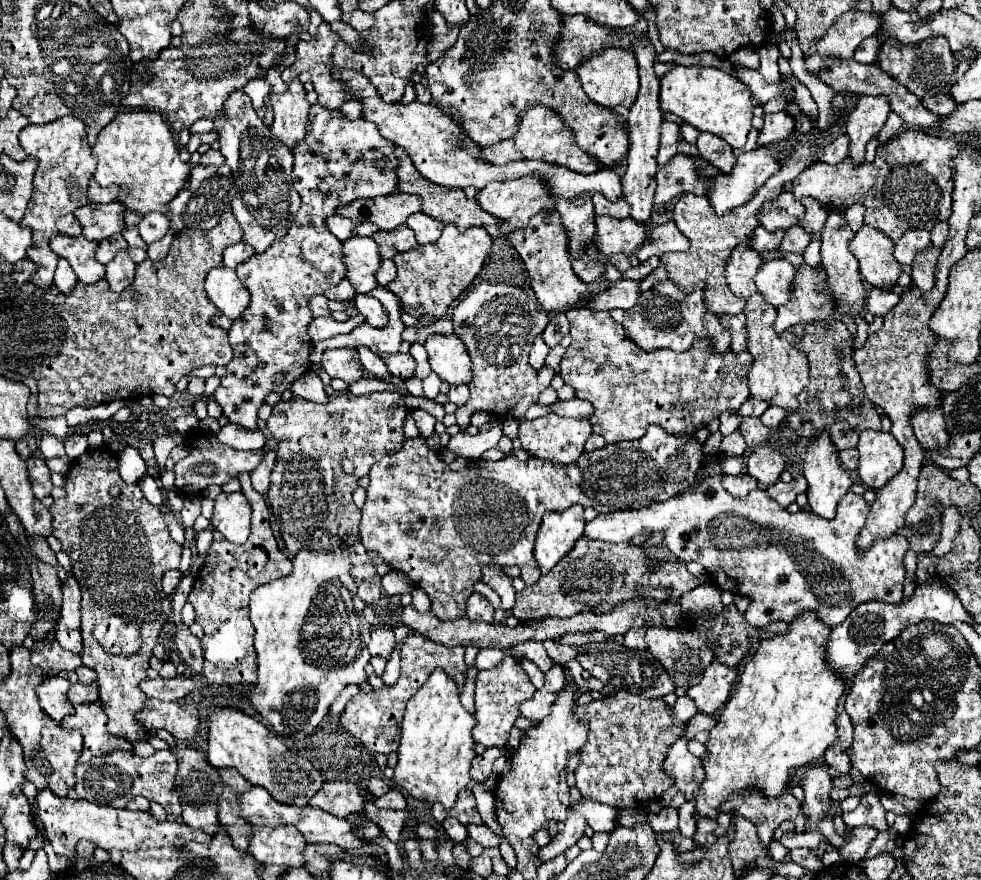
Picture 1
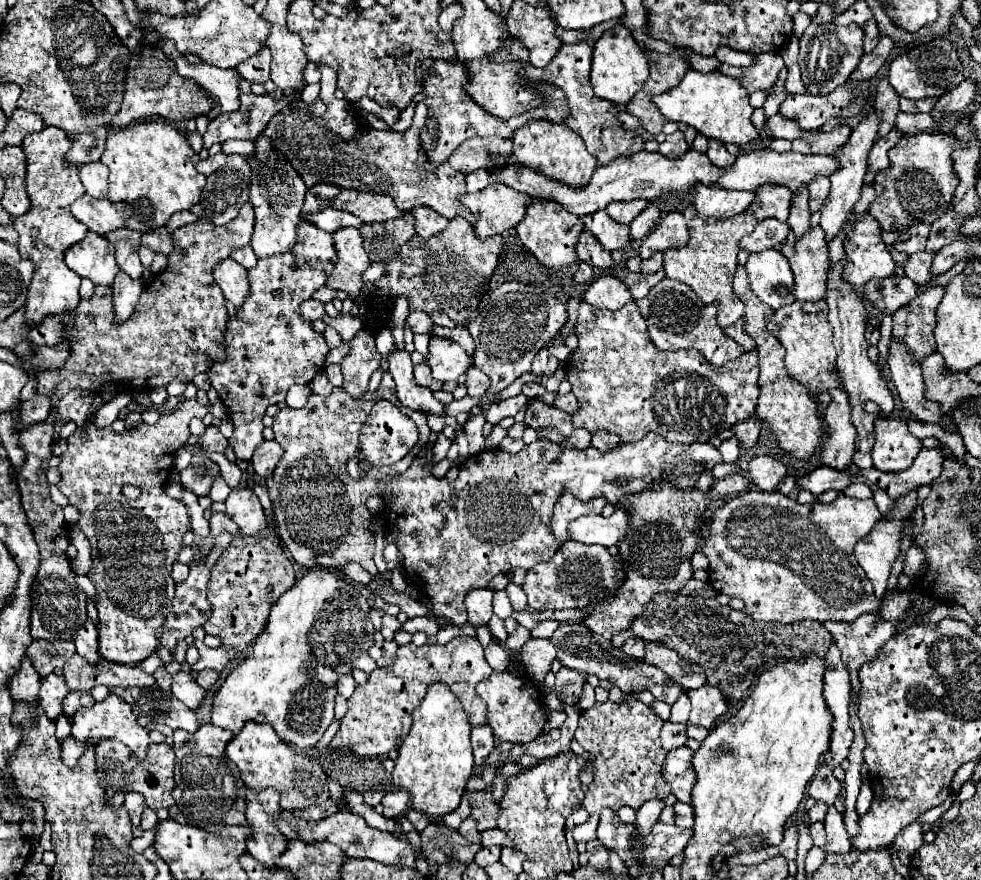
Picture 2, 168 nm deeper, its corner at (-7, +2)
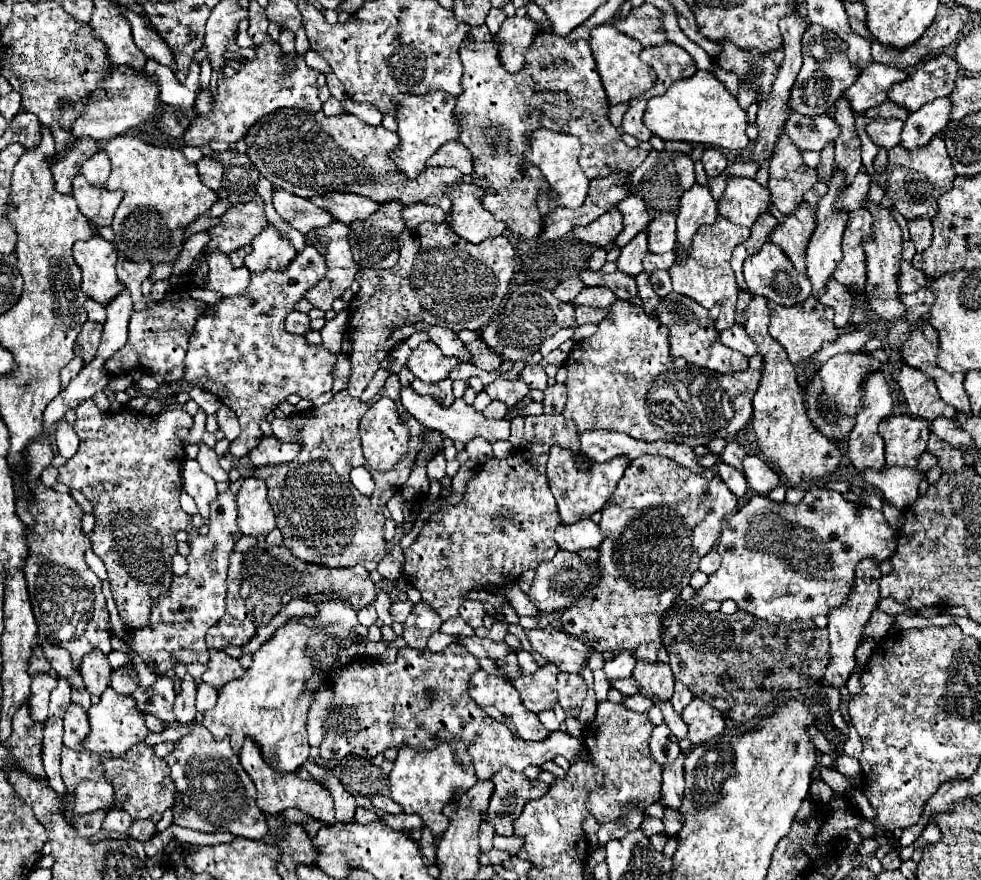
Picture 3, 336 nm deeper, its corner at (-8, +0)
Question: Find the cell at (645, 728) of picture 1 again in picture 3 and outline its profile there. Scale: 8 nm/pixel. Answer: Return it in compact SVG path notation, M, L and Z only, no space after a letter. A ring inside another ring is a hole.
M601 701L597 705L595 719L587 727L587 737L583 745L595 767L603 773L603 785L593 789L587 799L589 813L599 821L617 821L629 813L627 805L645 811L649 805L657 803L661 797L661 765L653 761L649 753L649 737L653 723L647 713L637 713L625 705L615 705L611 701Z

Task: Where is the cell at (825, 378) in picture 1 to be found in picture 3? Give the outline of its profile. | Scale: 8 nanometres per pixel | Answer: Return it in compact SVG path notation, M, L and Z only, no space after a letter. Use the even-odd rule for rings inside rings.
M809 297L807 301L793 305L793 307L783 307L783 305L775 305L769 301L769 311L771 311L771 323L769 323L769 335L779 341L787 353L789 353L789 361L793 365L803 367L807 379L805 379L805 387L811 385L815 371L817 371L817 363L815 363L815 355L821 351L823 343L831 343L837 341L839 331L833 323L833 309L819 303L815 297Z

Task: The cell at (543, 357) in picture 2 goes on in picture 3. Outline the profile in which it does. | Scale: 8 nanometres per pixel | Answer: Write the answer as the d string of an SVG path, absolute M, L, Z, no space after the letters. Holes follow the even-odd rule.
M527 365L521 373L519 373L519 377L531 387L531 389L545 389L547 387L547 373L545 373L545 369L541 367L541 365Z

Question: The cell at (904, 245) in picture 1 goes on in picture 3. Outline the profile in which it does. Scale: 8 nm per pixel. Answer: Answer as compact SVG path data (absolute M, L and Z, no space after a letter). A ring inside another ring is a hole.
M913 219L909 223L909 233L911 233L911 241L917 249L917 253L923 253L923 249L931 243L931 221L929 219Z

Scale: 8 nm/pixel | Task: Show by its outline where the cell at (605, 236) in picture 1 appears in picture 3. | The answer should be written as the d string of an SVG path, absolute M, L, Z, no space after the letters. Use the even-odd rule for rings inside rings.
M617 207L609 209L607 213L603 213L597 221L593 221L593 223L587 225L587 227L575 227L573 233L575 233L581 241L591 243L591 245L599 245L599 247L613 245L615 239L617 239L617 235L621 233Z

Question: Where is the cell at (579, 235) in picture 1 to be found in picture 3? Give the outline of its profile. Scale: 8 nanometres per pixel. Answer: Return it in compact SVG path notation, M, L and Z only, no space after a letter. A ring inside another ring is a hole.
M597 247L597 249L591 253L591 257L589 257L589 269L591 269L591 271L599 271L599 269L603 267L603 263L607 261L605 257L607 257L607 251L605 251L603 247Z

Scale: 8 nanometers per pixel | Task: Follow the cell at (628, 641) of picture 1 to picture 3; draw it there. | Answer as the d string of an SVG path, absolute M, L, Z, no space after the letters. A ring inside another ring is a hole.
M623 651L619 655L615 655L613 661L605 663L603 671L607 675L609 681L615 681L615 679L621 679L621 677L631 677L633 675L633 669L635 669L635 655L631 655L629 651Z

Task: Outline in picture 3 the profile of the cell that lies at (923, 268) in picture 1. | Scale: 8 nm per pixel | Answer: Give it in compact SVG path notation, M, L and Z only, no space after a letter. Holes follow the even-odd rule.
M903 261L899 271L899 289L901 293L913 293L915 289L923 287L927 283L927 277L919 269L915 269L909 261Z

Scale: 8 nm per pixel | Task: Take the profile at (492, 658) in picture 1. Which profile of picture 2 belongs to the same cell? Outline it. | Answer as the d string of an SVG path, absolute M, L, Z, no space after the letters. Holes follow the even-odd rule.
M454 637L446 645L424 645L424 647L416 647L414 643L402 645L390 667L382 667L382 669L378 667L376 671L372 671L368 675L366 685L356 687L356 691L348 699L348 713L344 717L346 721L340 723L340 731L330 741L328 747L350 749L356 755L384 755L392 749L398 749L400 741L406 739L406 735L412 727L412 711L420 705L420 701L424 699L424 691L428 691L428 685L432 685L432 683L446 683L450 687L450 691L462 701L464 711L466 711L468 721L472 723L472 727L486 725L488 723L486 721L486 703L482 703L482 699L478 699L476 685L482 679L486 679L490 673L492 673L492 667L486 663L482 645L476 637Z

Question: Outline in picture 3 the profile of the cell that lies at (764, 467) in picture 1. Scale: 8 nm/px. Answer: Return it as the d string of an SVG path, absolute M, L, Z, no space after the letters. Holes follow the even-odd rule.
M757 455L745 457L743 473L745 473L749 487L757 491L759 495L769 495L769 491L773 491L779 485L779 475Z

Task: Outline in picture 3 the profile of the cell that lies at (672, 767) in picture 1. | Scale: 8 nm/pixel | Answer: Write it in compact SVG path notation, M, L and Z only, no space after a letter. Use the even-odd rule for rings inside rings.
M681 753L673 763L663 765L663 785L661 785L661 803L665 807L679 809L685 791L685 753Z

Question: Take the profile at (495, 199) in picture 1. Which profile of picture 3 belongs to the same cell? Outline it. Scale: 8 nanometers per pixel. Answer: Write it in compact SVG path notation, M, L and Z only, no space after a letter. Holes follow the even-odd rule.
M453 185L449 189L449 197L453 201L451 209L451 227L453 231L467 239L469 243L481 243L487 237L503 235L505 225L495 221L493 215L483 209L485 191L477 185Z

